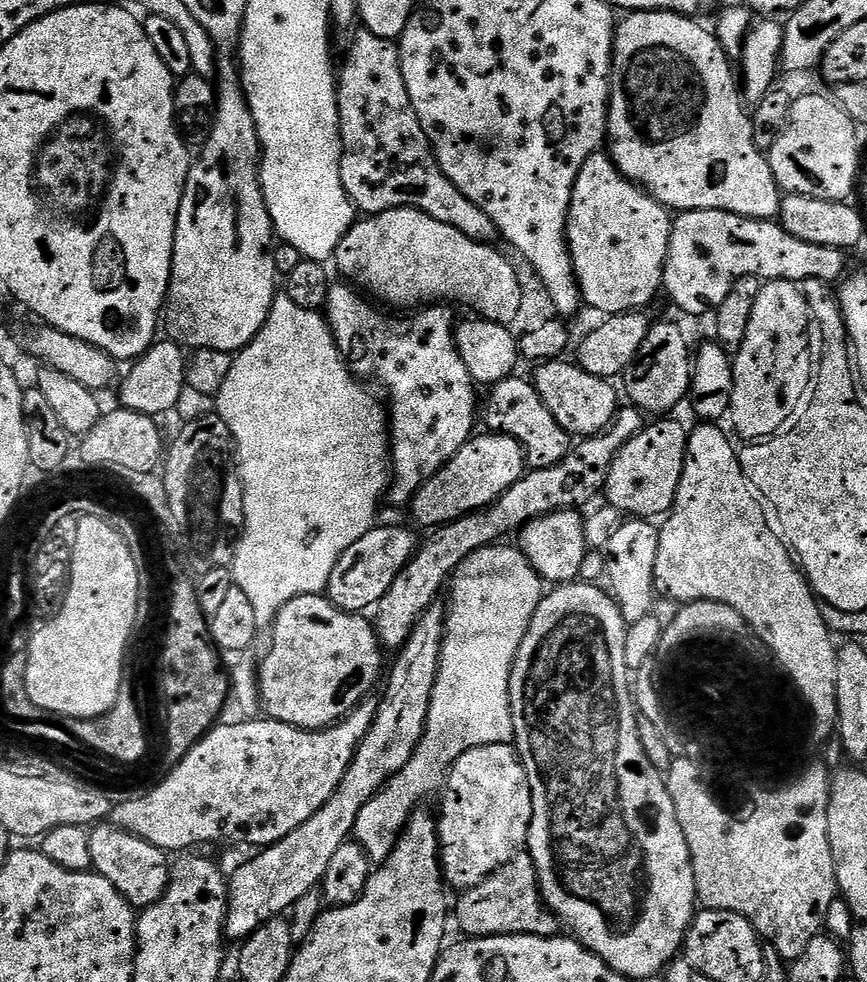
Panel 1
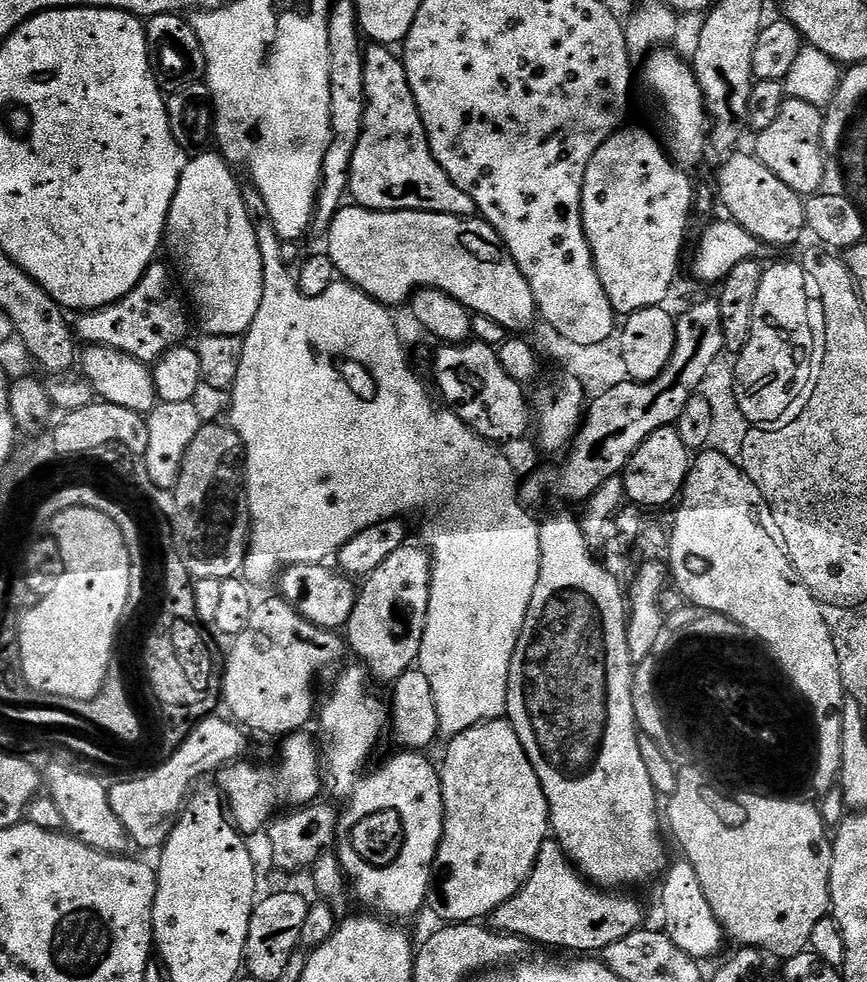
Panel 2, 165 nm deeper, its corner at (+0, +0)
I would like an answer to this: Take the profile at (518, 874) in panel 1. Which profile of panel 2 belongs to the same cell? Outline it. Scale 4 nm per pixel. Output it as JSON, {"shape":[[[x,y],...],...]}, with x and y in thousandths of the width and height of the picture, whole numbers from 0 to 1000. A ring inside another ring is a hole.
{"shape":[[[640,853],[625,857],[625,866],[621,866],[621,874],[611,894],[574,927],[565,934],[565,941],[573,949],[582,949],[585,953],[601,953],[607,959],[614,957],[618,961],[633,961],[637,965],[656,965],[660,971],[692,971],[699,963],[722,955],[722,951],[731,951],[744,944],[743,929],[734,916],[724,912],[714,912],[710,906],[698,906],[677,896],[664,887],[664,881],[656,876],[651,863]]]}

